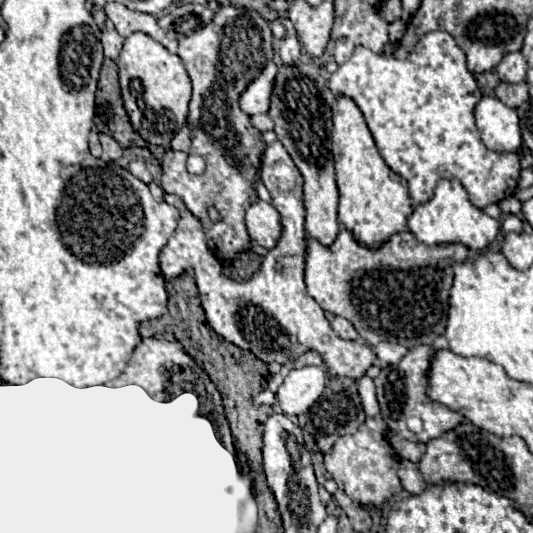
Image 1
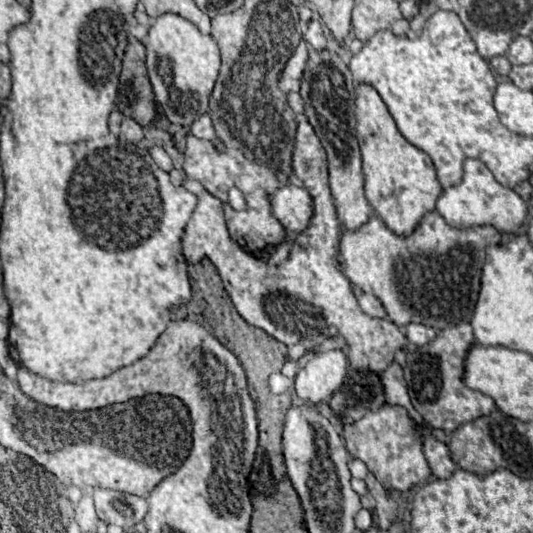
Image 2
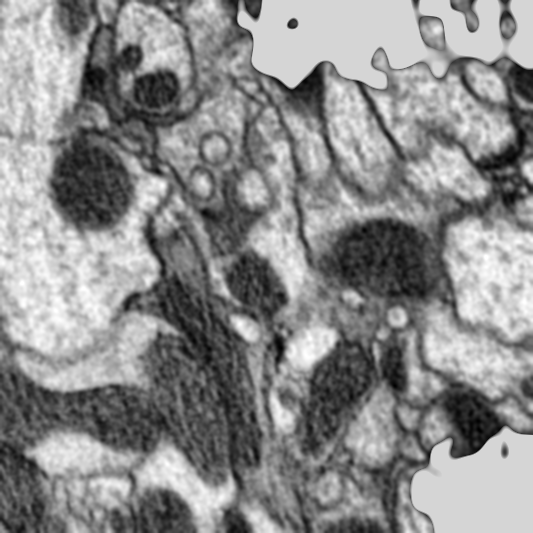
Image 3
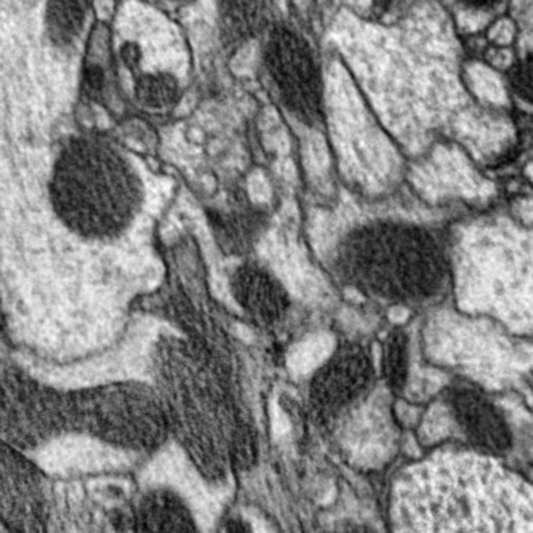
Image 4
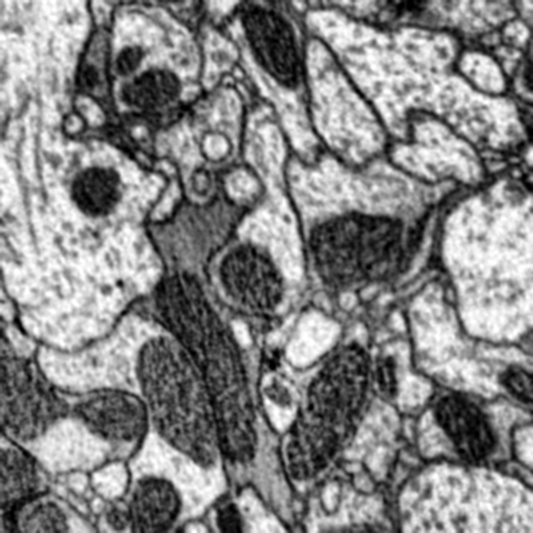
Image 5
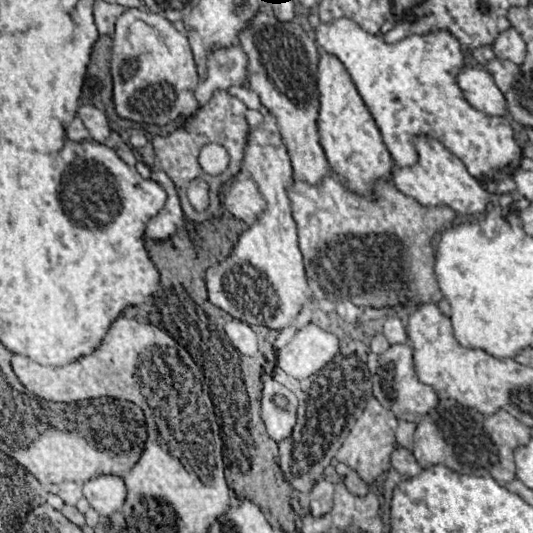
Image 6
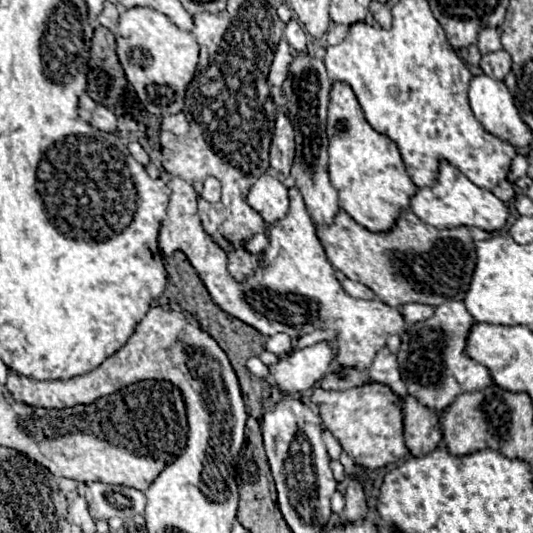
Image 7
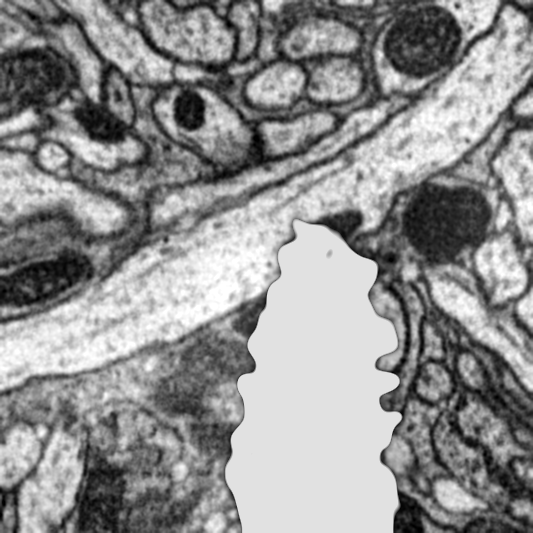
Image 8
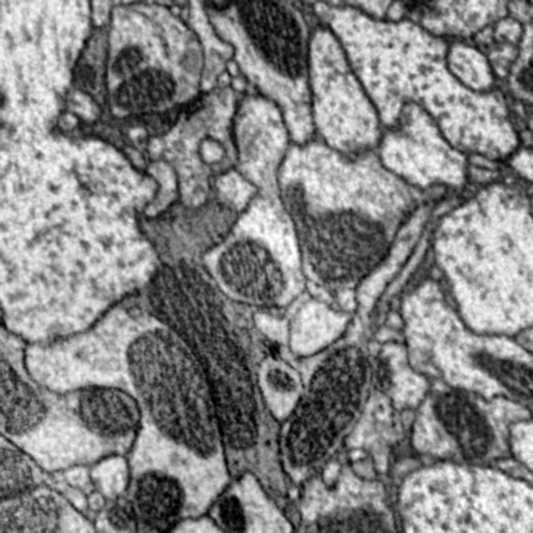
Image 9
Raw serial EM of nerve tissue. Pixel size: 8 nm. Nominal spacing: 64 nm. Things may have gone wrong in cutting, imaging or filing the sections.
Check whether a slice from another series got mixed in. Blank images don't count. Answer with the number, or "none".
8

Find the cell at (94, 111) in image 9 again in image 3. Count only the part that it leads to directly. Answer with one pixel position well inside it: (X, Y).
(99, 114)

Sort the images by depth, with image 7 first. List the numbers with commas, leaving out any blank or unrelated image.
7, 2, 1, 4, 3, 6, 5, 9

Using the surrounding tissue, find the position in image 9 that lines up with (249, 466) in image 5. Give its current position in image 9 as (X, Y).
(252, 460)

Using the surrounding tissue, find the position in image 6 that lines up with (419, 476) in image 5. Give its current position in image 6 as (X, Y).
(414, 484)

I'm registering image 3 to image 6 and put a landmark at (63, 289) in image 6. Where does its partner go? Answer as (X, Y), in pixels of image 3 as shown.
(66, 281)

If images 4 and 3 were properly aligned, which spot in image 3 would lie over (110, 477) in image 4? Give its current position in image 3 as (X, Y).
(111, 480)

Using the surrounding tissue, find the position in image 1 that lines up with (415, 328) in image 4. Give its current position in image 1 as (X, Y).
(407, 367)

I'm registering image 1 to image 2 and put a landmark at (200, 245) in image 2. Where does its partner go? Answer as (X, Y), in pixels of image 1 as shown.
(181, 261)

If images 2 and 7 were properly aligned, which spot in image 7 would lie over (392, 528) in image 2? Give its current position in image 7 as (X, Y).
(362, 506)

